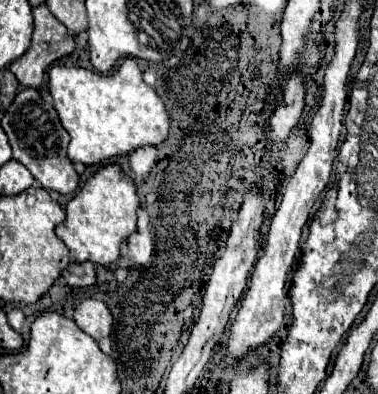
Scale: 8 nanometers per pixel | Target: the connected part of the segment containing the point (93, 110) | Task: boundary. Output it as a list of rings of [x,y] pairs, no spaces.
[[[125,57],[119,65],[115,65],[113,73],[93,73],[83,67],[67,67],[67,65],[53,65],[47,73],[49,93],[53,97],[55,111],[71,135],[71,143],[67,147],[67,155],[71,161],[79,161],[85,165],[99,163],[111,159],[119,153],[131,153],[143,145],[159,145],[167,139],[169,133],[169,115],[165,111],[163,101],[159,95],[141,79],[141,69],[133,57]]]

